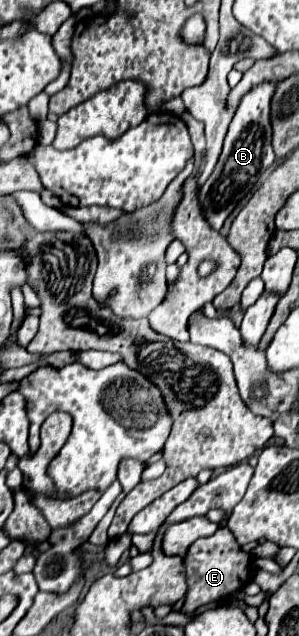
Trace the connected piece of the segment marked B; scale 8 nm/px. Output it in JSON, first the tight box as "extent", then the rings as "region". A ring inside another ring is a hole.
{"extent":[199,83,275,231],"region":[[[261,83],[241,99],[235,117],[227,129],[219,161],[211,177],[199,189],[199,205],[203,217],[207,219],[213,231],[219,231],[223,227],[225,219],[231,215],[237,203],[251,191],[259,175],[275,161],[271,149],[271,123],[269,123],[269,103],[271,103],[273,89],[275,89],[273,83]]]}

